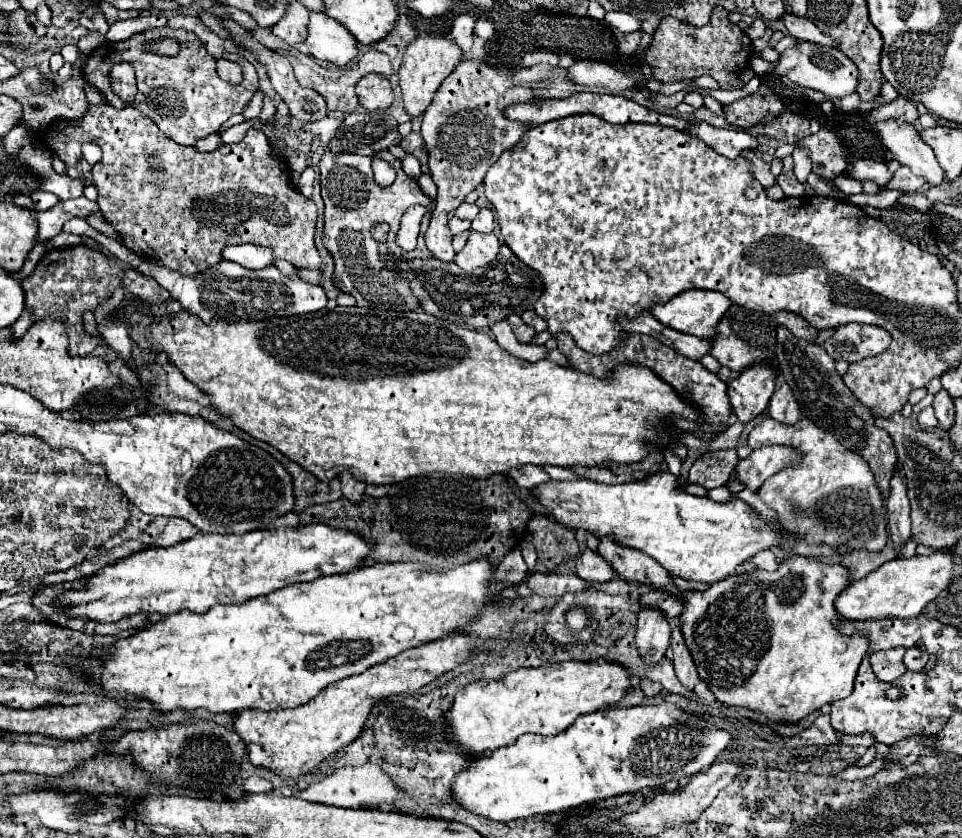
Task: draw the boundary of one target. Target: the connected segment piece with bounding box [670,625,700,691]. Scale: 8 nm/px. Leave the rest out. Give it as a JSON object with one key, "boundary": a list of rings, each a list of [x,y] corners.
{"boundary":[[[676,625],[672,629],[672,641],[670,641],[670,647],[672,647],[672,663],[674,663],[674,669],[676,669],[676,677],[680,683],[684,683],[686,689],[694,691],[694,687],[698,685],[698,675],[696,675],[696,667],[694,667],[694,661],[684,645],[684,637],[680,633],[680,627]]]}

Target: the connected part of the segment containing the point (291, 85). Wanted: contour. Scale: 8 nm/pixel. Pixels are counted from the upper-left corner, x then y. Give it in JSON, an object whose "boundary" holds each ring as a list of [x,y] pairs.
{"boundary":[[[224,19],[224,25],[226,25],[226,29],[234,35],[234,39],[236,39],[238,43],[242,43],[246,49],[250,49],[250,51],[260,59],[260,63],[268,65],[270,81],[272,81],[276,93],[278,93],[278,95],[284,99],[284,103],[288,105],[292,117],[296,117],[298,121],[308,121],[308,123],[312,123],[312,121],[320,121],[320,119],[324,119],[324,117],[328,115],[328,107],[326,107],[324,97],[322,97],[318,91],[312,91],[312,89],[308,89],[308,87],[302,87],[302,85],[296,81],[294,71],[292,71],[292,65],[290,65],[290,61],[288,61],[286,57],[282,57],[282,55],[278,55],[278,53],[272,53],[272,51],[268,51],[266,47],[262,47],[260,43],[256,43],[256,41],[252,39],[250,31],[244,29],[244,27],[240,27],[238,23]]]}

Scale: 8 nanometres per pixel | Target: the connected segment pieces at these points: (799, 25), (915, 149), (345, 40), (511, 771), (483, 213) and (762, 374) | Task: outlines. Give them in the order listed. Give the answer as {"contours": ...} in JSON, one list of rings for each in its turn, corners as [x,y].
{"contours":[[[[784,15],[782,17],[782,23],[786,25],[786,29],[790,31],[792,37],[796,37],[798,41],[812,41],[812,43],[818,43],[818,45],[826,45],[826,47],[834,47],[838,49],[836,41],[832,41],[832,37],[824,35],[810,19],[806,17],[798,17],[798,15]]],[[[894,119],[876,121],[874,131],[878,133],[882,145],[902,163],[908,165],[916,175],[924,177],[930,185],[944,183],[944,171],[938,165],[932,149],[920,139],[914,125],[898,125]]],[[[310,13],[306,47],[314,59],[334,63],[340,69],[358,59],[356,37],[326,13]]],[[[672,703],[660,705],[636,705],[636,707],[608,707],[588,715],[580,715],[568,731],[562,731],[552,737],[542,735],[522,735],[510,747],[500,747],[492,753],[486,753],[474,759],[468,769],[452,779],[452,801],[456,801],[462,809],[486,817],[490,821],[512,821],[524,819],[530,815],[546,815],[558,813],[564,809],[574,809],[580,805],[588,805],[592,801],[638,793],[644,789],[660,787],[668,781],[688,779],[694,773],[710,767],[714,759],[728,747],[732,737],[722,729],[700,727],[700,719],[680,711]]],[[[480,209],[478,217],[472,221],[472,231],[492,233],[494,231],[494,215],[490,209]]],[[[758,363],[740,373],[728,385],[730,405],[738,421],[748,423],[768,407],[768,401],[776,389],[776,371],[768,363]]]]}

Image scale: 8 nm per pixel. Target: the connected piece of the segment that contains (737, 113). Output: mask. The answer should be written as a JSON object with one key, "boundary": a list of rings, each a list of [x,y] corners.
{"boundary":[[[760,87],[754,95],[748,95],[732,105],[724,105],[726,121],[734,127],[748,129],[760,121],[772,121],[784,111],[780,97],[774,95],[768,87]]]}

